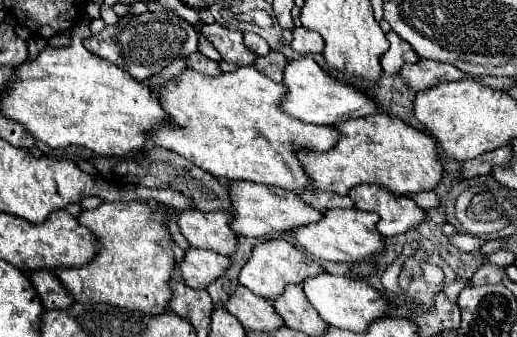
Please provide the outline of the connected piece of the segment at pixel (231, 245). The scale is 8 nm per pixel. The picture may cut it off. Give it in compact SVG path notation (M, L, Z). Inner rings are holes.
M180 210L176 216L178 228L182 232L182 236L188 240L190 246L196 248L204 248L204 250L212 250L224 256L230 256L236 250L236 234L232 230L228 230L228 220L232 220L228 216L226 210L216 210L216 212L200 212L200 210Z

